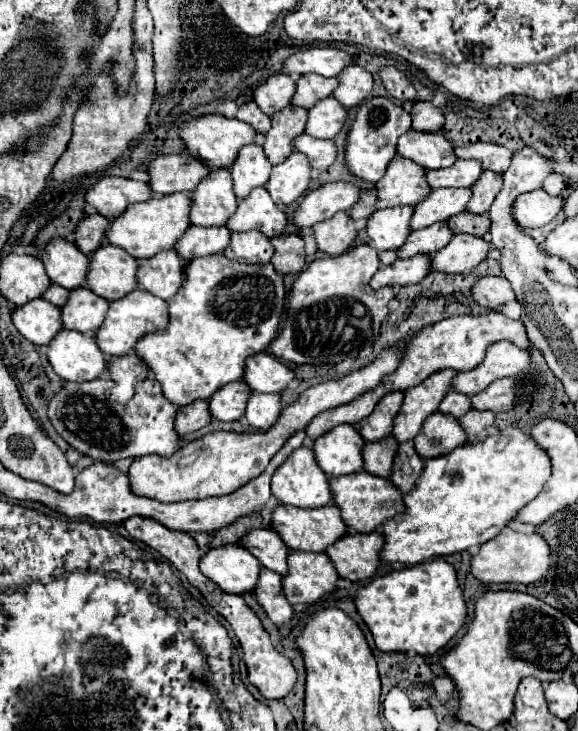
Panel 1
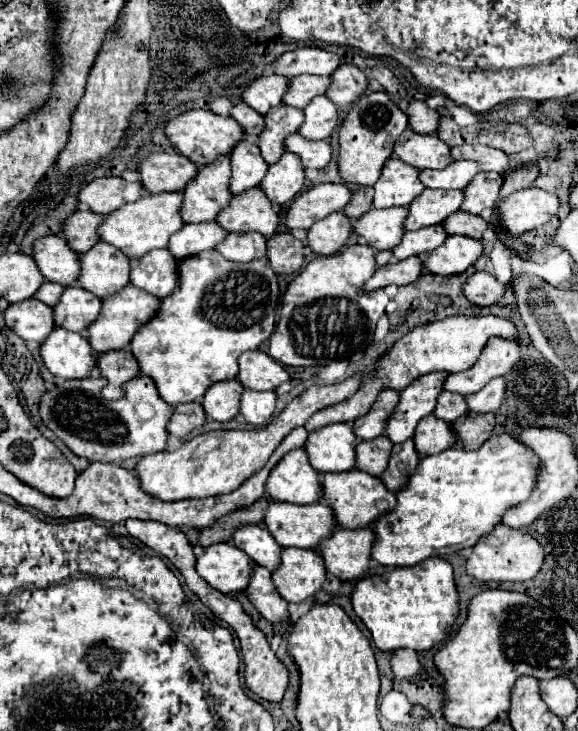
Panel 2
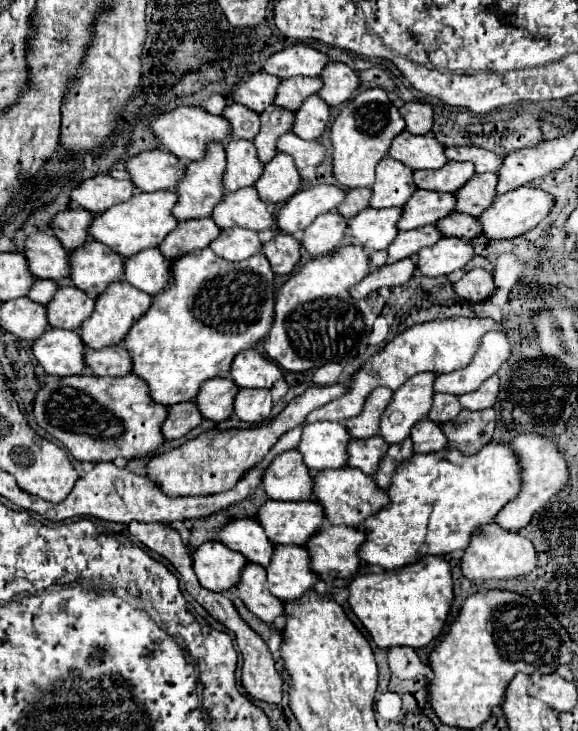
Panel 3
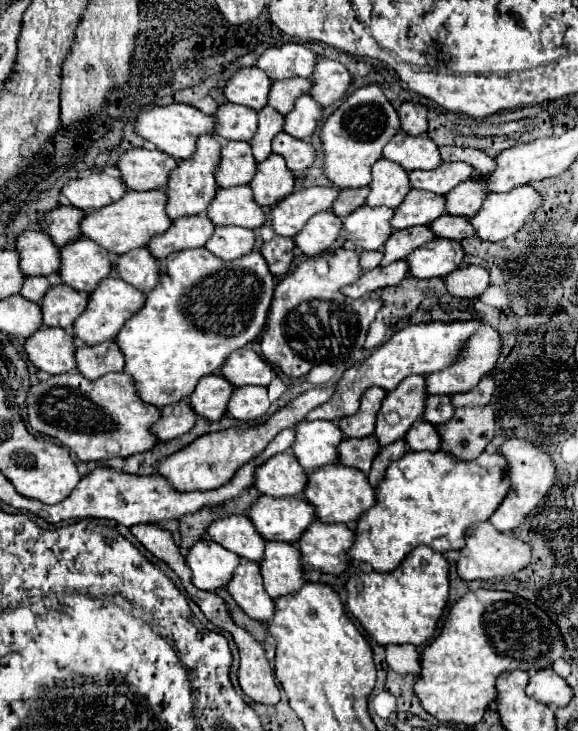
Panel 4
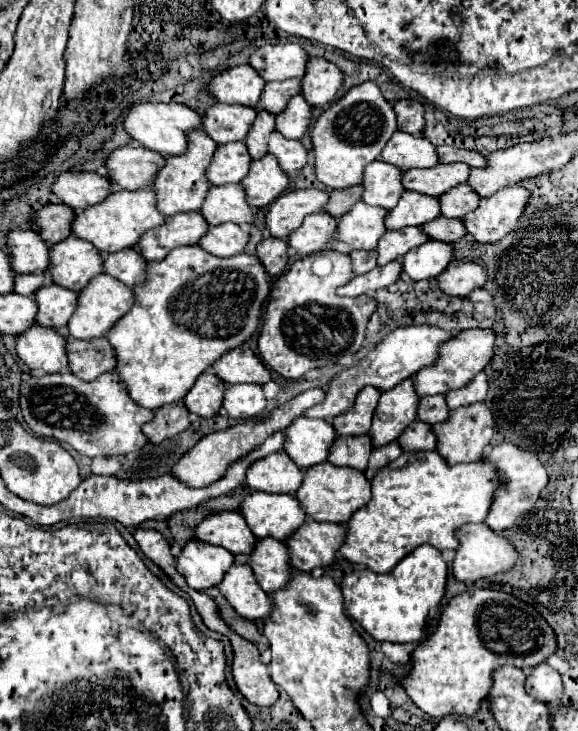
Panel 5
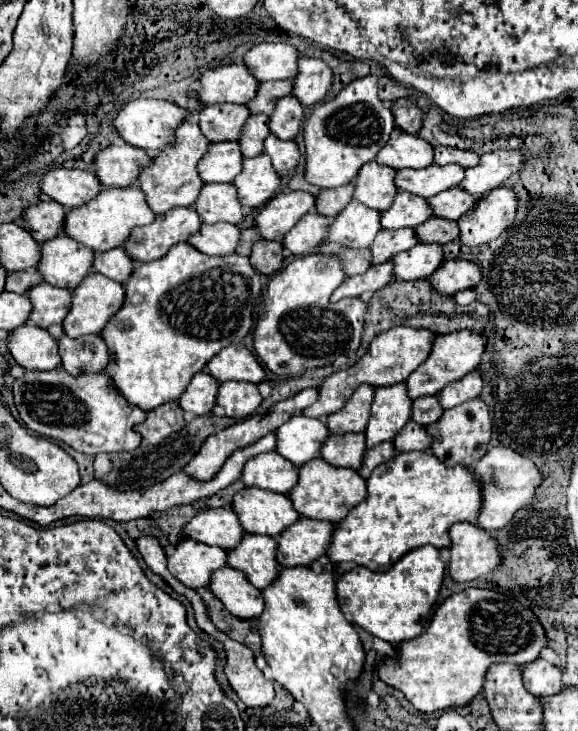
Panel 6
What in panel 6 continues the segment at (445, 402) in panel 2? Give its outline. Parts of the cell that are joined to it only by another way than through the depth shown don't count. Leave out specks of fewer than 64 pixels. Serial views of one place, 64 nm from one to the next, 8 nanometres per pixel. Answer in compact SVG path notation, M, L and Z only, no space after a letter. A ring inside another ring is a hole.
M420 396L412 402L412 420L422 426L436 422L442 416L442 412L444 410L440 408L440 402L436 396Z

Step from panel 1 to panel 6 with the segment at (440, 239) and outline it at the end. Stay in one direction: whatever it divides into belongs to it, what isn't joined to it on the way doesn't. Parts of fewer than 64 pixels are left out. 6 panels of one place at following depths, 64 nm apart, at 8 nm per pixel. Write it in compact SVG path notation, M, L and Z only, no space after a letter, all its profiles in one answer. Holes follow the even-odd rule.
M404 228L404 230L380 230L376 234L376 240L370 248L372 252L372 262L376 264L382 264L382 262L388 262L392 260L394 254L398 252L404 252L412 246L416 246L416 236L414 236L414 230L412 228Z

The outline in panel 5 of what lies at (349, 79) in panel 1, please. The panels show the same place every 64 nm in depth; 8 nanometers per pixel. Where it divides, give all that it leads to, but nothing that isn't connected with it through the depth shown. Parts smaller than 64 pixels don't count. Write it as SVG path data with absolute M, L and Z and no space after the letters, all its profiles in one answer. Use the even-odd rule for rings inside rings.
M310 58L308 72L302 78L300 94L310 106L326 106L336 98L342 86L342 72L324 58Z

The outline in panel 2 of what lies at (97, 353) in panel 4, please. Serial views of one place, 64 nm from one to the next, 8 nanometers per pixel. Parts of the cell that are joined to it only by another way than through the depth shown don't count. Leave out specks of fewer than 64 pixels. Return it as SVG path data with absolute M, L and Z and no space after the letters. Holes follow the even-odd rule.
M120 348L116 352L96 354L96 368L110 382L106 386L106 398L108 400L122 398L124 396L122 384L138 376L138 362L128 348Z

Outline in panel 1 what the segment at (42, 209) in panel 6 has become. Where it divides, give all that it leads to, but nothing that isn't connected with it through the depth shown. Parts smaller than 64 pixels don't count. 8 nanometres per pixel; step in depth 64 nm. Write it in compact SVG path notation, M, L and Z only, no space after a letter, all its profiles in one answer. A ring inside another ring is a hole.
M100 214L84 216L74 228L74 244L80 252L92 254L98 246L104 244L104 230L108 226L108 218Z

